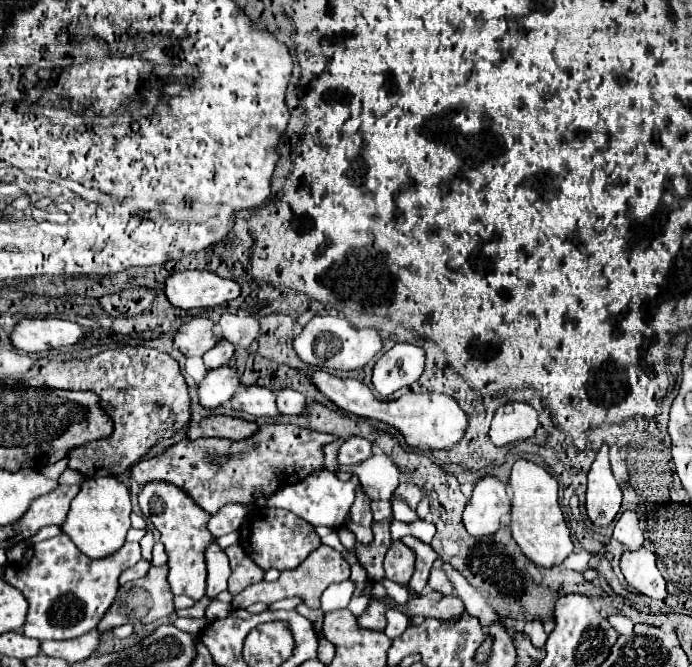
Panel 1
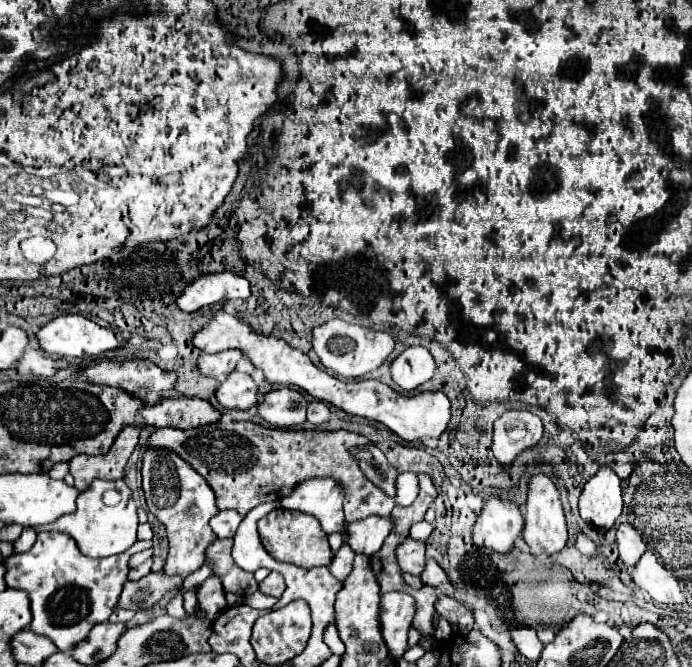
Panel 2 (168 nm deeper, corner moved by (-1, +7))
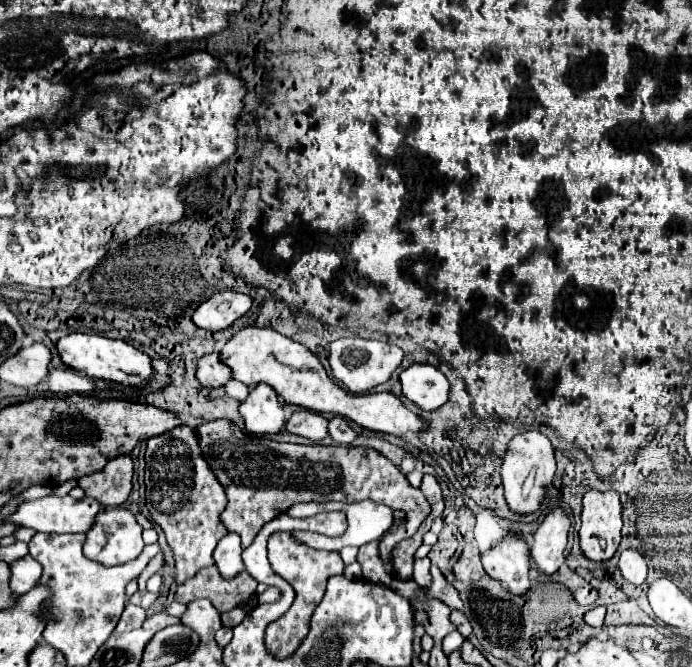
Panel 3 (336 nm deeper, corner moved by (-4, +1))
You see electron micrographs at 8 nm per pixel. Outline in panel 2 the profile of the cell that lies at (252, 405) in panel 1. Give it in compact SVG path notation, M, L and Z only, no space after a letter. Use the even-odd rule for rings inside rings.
M282 386L262 396L256 414L274 428L294 428L306 420L306 404L306 398L298 390Z

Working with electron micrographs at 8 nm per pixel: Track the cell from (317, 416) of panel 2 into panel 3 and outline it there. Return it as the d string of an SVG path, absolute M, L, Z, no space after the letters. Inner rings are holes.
M335 416L335 418L329 420L329 434L331 434L331 438L333 438L337 444L341 444L341 446L351 446L353 440L359 436L359 434L349 426L349 422L347 422L345 418L341 418L341 416Z

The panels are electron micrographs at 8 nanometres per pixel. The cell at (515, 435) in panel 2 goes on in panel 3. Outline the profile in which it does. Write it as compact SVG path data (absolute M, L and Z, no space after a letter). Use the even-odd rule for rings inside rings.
M525 432L515 436L509 442L507 456L501 466L501 478L505 486L505 500L511 512L515 514L531 514L541 508L541 502L545 500L545 490L553 484L555 478L555 456L553 448L547 436L541 432Z

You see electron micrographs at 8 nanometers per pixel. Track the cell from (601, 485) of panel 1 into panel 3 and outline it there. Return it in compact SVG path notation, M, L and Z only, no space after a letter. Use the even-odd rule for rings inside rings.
M589 490L583 496L579 544L591 562L609 560L621 542L621 502L615 490Z

